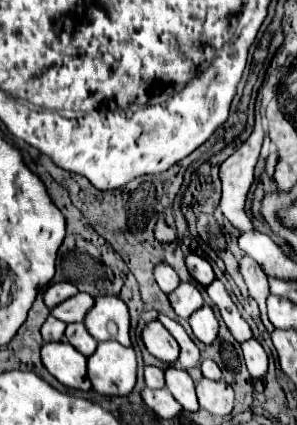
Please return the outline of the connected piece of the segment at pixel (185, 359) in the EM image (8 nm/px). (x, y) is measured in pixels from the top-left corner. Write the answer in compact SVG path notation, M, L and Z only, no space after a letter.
M158 314L158 320L164 324L164 328L174 336L174 340L176 340L178 346L180 346L180 356L178 356L176 364L178 364L180 368L184 368L184 370L196 366L196 364L200 362L200 352L198 352L196 344L192 342L192 338L186 334L186 330L184 330L178 322L174 322L172 318L168 318L168 316L164 316L164 314Z

